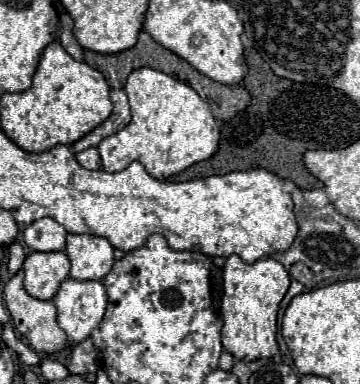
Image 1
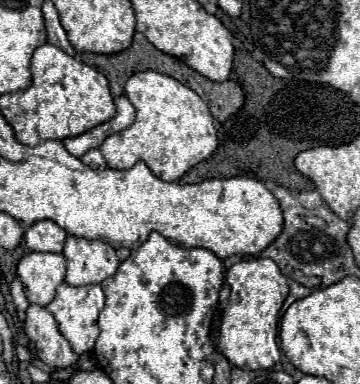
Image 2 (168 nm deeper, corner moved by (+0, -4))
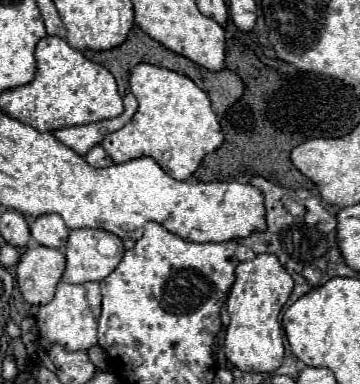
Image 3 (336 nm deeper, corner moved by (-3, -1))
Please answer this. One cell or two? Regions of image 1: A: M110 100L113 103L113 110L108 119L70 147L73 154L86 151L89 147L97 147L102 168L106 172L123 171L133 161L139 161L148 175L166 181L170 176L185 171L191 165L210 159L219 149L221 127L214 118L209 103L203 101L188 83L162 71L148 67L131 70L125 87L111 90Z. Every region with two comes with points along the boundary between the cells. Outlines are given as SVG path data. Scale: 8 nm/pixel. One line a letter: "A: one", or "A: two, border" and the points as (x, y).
A: two, border (123, 89), (128, 99), (130, 119), (112, 135), (106, 136), (97, 146)

